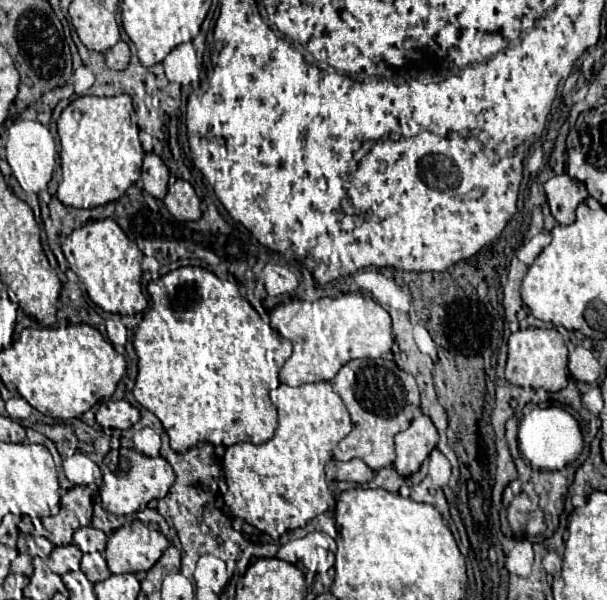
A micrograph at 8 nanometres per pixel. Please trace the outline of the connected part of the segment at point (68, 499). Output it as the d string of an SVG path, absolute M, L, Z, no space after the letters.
M76 485L62 495L60 513L56 517L33 518L34 535L43 536L54 545L72 543L72 533L79 527L88 526L93 516L93 491L88 486Z

